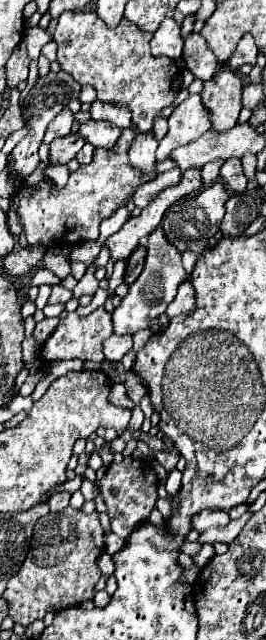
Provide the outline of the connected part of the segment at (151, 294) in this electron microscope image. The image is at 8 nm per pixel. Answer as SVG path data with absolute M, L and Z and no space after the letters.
M156 227L148 239L150 241L148 241L148 255L146 255L144 269L142 269L140 277L128 287L128 295L122 297L120 305L112 313L112 323L114 323L116 335L126 335L126 333L136 333L138 329L148 329L150 321L166 311L168 303L176 295L178 285L182 281L186 281L186 277L188 277L188 273L182 267L180 251L166 239L162 227Z

